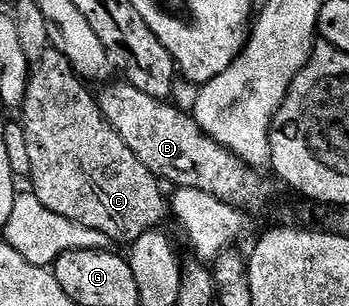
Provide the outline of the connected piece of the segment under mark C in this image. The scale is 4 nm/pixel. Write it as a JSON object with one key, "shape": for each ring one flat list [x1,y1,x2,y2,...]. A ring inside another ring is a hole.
{"shape":[[49,48,42,56,42,60,38,60,31,67,31,74,28,77,28,87,26,88,25,100,22,107,22,125,26,134,26,145,30,152,30,175,31,193,38,196,38,200,42,200,42,204,46,204,46,208,50,208,50,212,58,212,58,216,66,216,66,220,70,220,74,224,82,224,82,228,94,228,94,232,102,232,107,236,109,243,125,242,131,244,137,242,146,232,163,227,165,224,164,217,167,219,170,214,170,202,164,198,165,187,162,185,161,179,150,172,150,168,146,168,146,164,142,164,142,160,138,160,138,156,134,156,134,152,130,152,130,148,126,148,126,140,122,140,118,136,118,132,107,122,106,116,100,111,100,103,97,95,87,90,85,79,77,74,76,69,70,64,70,60,66,60,66,56,62,56,62,52]]}

